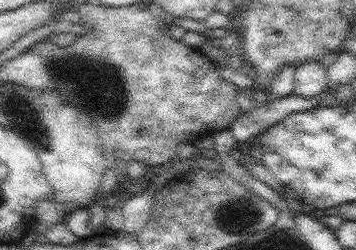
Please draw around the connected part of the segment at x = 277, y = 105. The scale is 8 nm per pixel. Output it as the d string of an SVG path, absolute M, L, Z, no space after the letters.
M292 93L290 96L280 97L271 103L254 105L250 113L237 116L230 126L238 143L247 146L253 142L264 130L272 127L295 112L320 107L322 94L315 97L303 97Z

